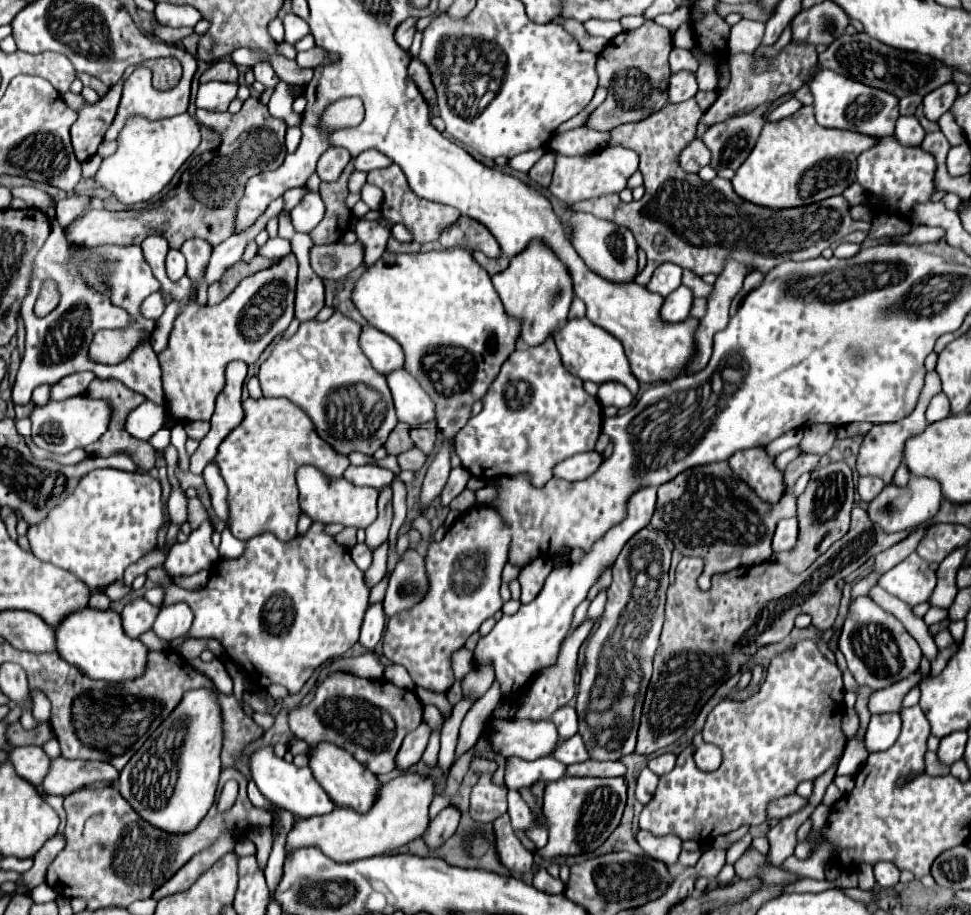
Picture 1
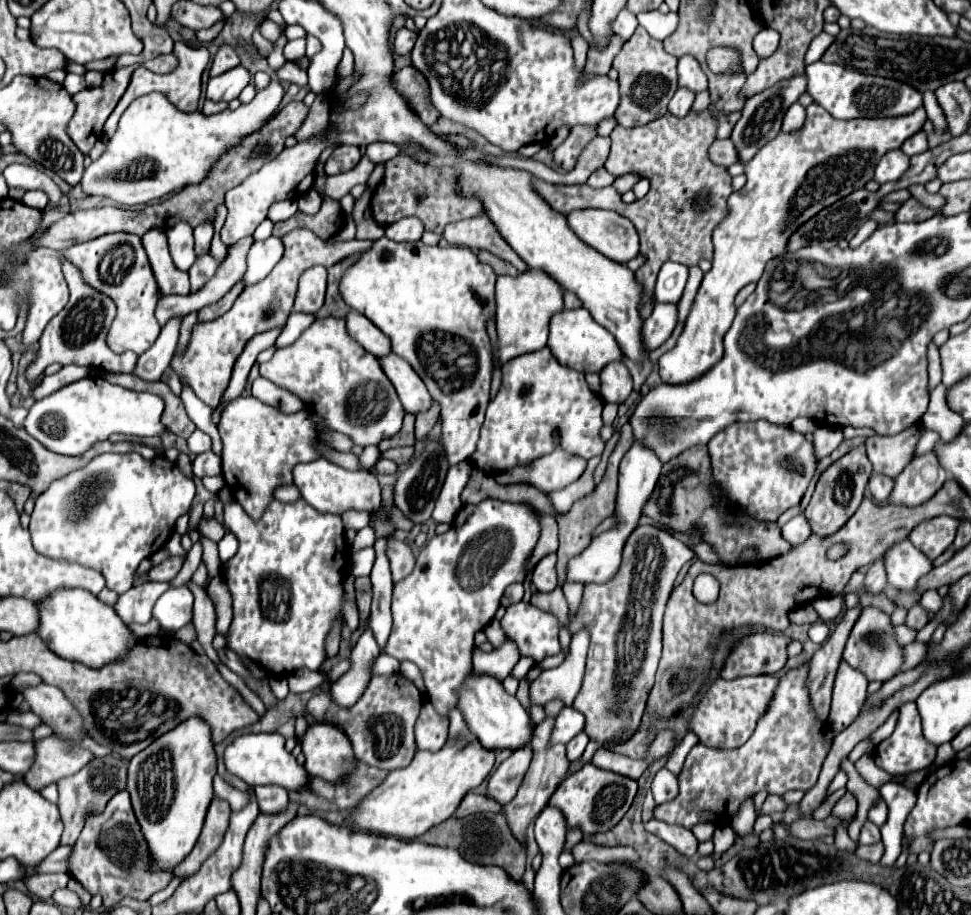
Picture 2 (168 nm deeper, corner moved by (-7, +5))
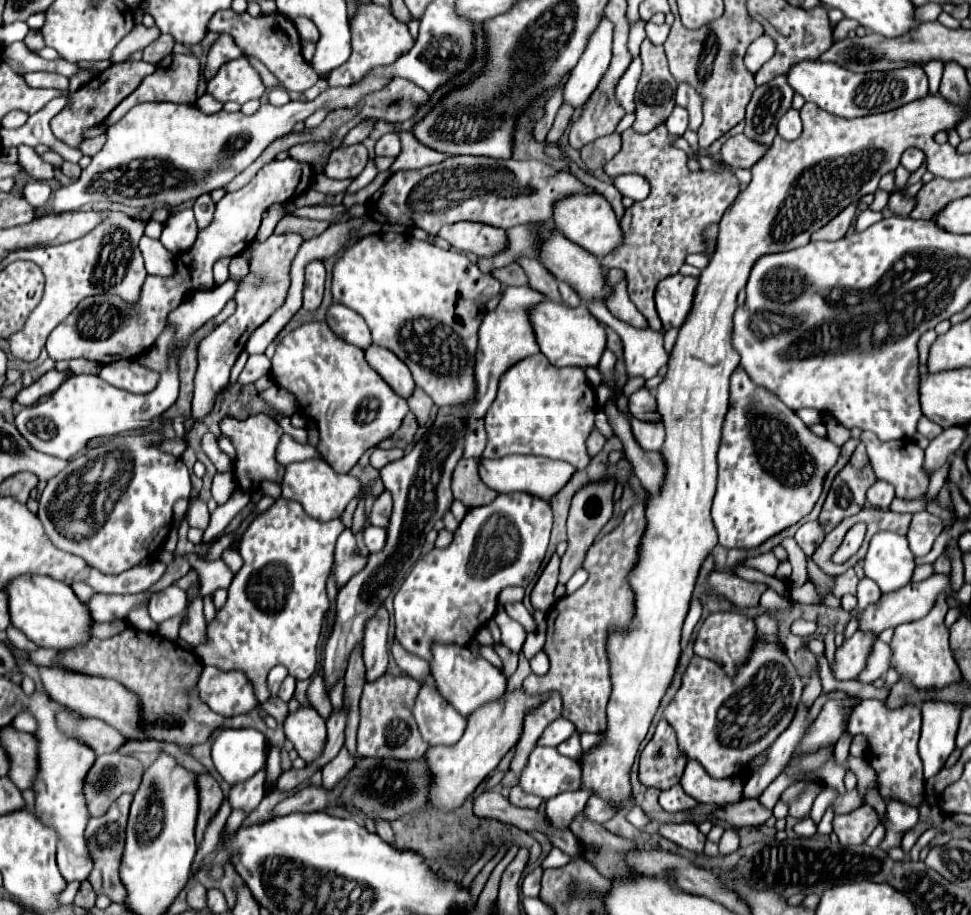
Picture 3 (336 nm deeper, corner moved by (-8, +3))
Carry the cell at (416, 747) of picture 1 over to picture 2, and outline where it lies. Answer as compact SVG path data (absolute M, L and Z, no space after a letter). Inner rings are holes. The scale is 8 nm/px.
M425 702L425 706L421 708L421 716L417 718L415 724L417 750L429 750L429 752L441 750L447 740L447 728L449 720L441 718L431 706L431 702Z

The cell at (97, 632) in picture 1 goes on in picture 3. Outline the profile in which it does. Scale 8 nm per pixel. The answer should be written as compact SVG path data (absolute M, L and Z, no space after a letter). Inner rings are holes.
M18 576L4 588L12 626L22 630L40 648L74 648L90 640L92 618L82 600L76 598L68 584L56 582L50 576Z

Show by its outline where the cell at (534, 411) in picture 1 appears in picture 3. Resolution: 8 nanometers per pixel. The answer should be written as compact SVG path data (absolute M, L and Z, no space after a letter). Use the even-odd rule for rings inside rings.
M534 354L514 364L500 380L498 396L484 416L488 446L484 458L502 458L508 454L534 454L550 460L562 460L582 470L588 466L586 438L594 428L596 396L582 368L556 368L546 356Z

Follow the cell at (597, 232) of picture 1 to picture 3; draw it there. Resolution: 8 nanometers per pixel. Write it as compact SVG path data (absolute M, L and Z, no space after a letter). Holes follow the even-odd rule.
M598 192L564 196L562 202L554 204L554 222L558 224L558 230L570 242L582 246L584 250L588 250L596 258L606 256L618 244L622 244L622 230L620 230L620 224L616 220L616 216L614 216L614 210L612 210L610 202L602 194L598 194Z

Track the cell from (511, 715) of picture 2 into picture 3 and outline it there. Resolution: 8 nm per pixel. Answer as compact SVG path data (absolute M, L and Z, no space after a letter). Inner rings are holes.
M434 644L430 674L436 680L436 688L440 690L440 694L464 716L470 716L476 708L480 708L486 702L498 700L506 690L504 674L484 658L476 658L466 646Z

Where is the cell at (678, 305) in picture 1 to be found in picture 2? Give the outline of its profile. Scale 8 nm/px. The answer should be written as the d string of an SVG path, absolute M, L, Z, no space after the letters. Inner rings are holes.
M655 302L655 304L657 306L653 308L651 316L643 324L643 344L647 352L659 348L677 326L677 306L663 302Z

